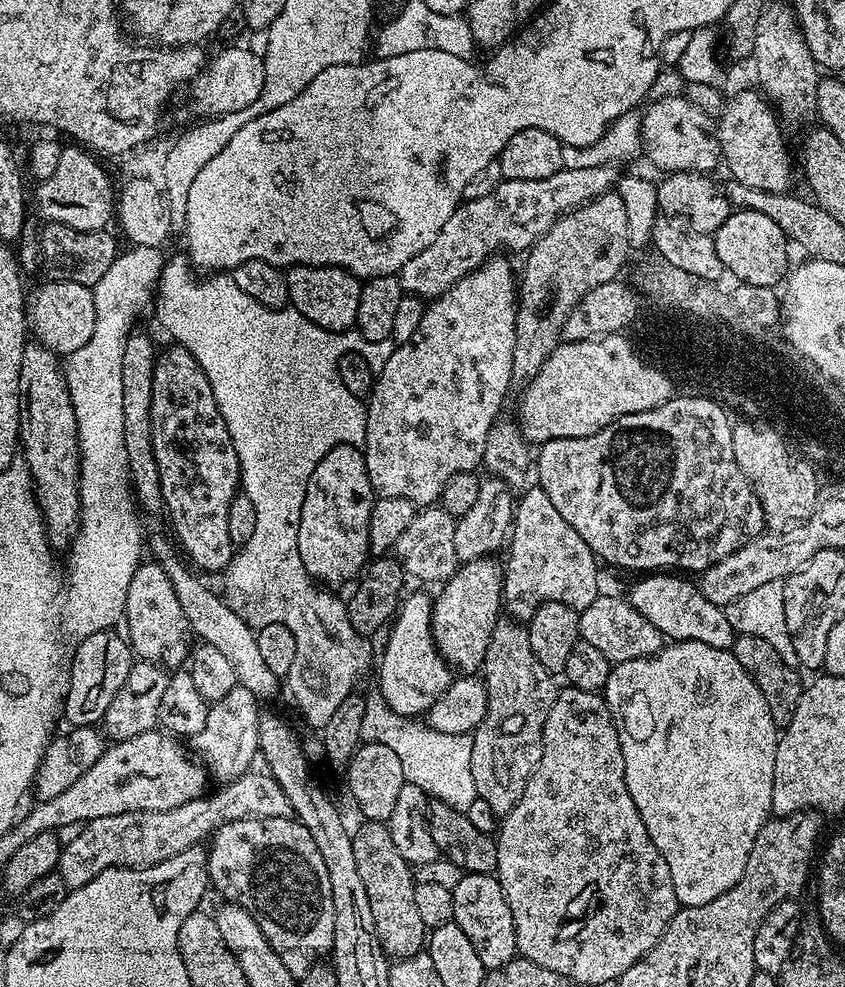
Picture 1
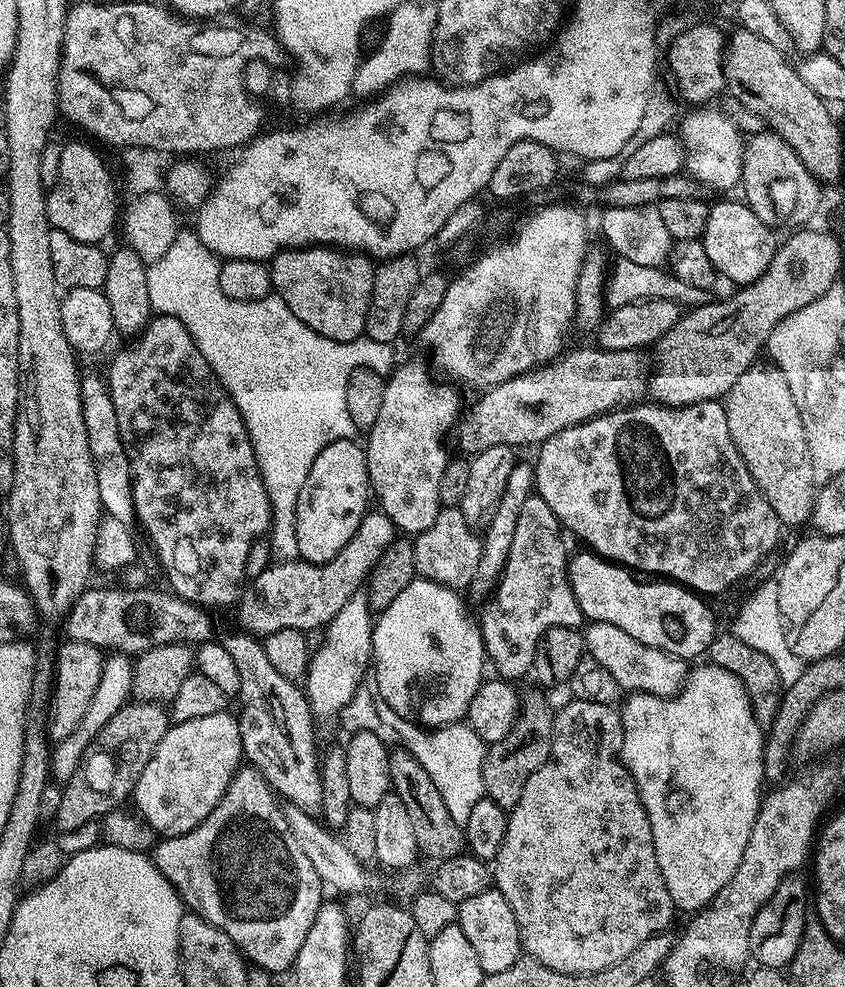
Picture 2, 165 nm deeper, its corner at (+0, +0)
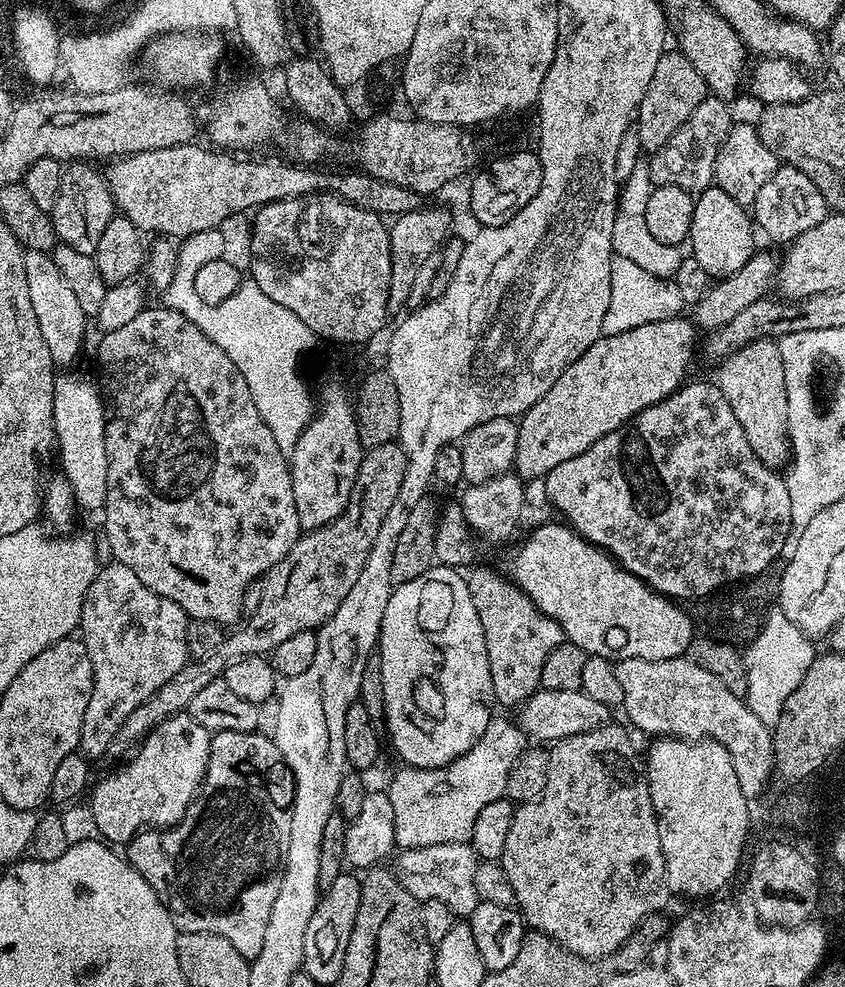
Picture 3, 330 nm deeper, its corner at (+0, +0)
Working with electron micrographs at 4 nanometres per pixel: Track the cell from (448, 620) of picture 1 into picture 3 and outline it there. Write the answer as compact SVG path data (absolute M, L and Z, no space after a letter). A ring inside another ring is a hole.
M683 315L672 316L669 320L646 322L646 326L634 326L634 330L626 330L613 336L600 335L589 348L582 353L566 370L562 370L562 378L530 406L523 416L519 417L518 450L514 465L515 475L525 482L543 481L545 476L562 462L570 462L570 458L578 458L598 438L618 430L629 420L633 420L642 409L662 402L670 394L674 394L689 379L688 367L692 364L692 355L698 352L698 329L691 319Z

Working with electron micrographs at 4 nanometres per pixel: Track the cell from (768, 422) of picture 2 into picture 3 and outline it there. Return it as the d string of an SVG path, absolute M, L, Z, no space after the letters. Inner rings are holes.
M775 339L750 342L742 350L730 354L730 358L721 360L718 371L715 383L720 385L726 402L730 402L730 410L734 410L734 418L738 418L746 434L750 450L762 458L766 467L783 469L792 454L792 439L788 437L786 374L779 343Z

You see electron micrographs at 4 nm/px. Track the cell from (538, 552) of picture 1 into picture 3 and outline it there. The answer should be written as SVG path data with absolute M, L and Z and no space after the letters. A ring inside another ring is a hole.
M473 567L472 573L467 573L468 589L470 590L470 598L474 598L474 610L478 610L478 622L482 622L482 634L486 634L486 658L490 658L490 682L492 683L492 695L495 703L500 704L504 708L515 709L517 706L524 704L535 692L541 687L540 679L542 678L542 668L546 663L546 658L550 657L550 652L565 641L564 631L558 622L554 622L554 618L550 618L546 614L542 614L542 610L538 610L538 606L534 606L534 602L523 592L518 585L512 583L507 575L499 576L492 568L476 568Z

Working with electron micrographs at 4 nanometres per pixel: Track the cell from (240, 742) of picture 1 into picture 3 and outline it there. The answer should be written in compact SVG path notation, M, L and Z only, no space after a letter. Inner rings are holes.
M187 714L171 716L148 733L129 764L114 769L109 776L91 785L92 824L100 831L99 839L112 846L124 846L139 832L177 824L200 791L212 738L213 733L208 732L206 726L198 726Z

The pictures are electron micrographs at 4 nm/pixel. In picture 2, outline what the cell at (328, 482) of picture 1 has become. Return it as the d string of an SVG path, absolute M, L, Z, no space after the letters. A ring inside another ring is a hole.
M355 439L330 442L314 458L314 466L310 466L310 474L306 474L306 486L302 486L302 494L298 494L296 507L296 533L298 534L299 559L309 560L312 564L325 564L334 558L354 538L359 530L365 512L369 511L368 496L370 500L370 485L368 483L368 457L365 449L356 445Z

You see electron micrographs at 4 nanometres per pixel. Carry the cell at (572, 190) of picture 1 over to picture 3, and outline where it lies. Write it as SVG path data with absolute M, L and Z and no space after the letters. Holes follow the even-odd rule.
M711 94L704 97L694 114L690 114L687 122L672 135L670 142L651 153L647 166L653 185L678 186L693 194L713 187L718 150L722 150L722 142L726 142L734 123L734 117L728 108L731 107L727 100L720 100Z

